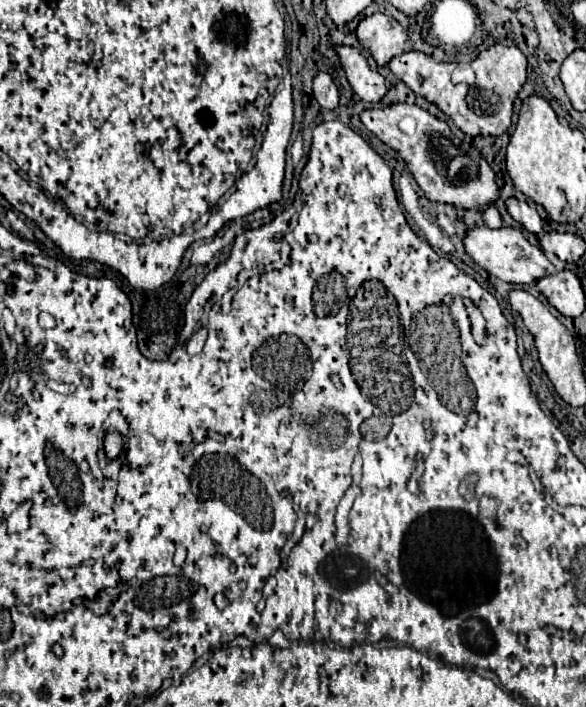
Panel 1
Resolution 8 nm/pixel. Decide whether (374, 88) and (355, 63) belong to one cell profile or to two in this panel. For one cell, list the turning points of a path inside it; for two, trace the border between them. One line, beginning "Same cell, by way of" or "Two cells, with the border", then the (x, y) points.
Same cell, by way of (366, 88)

